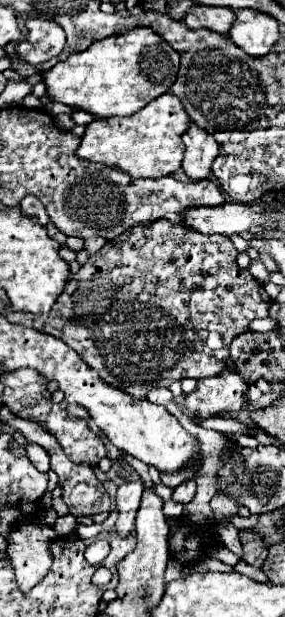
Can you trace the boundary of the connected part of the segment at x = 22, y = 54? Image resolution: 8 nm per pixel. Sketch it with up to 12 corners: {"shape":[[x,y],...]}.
{"shape":[[30,17],[28,35],[16,45],[22,61],[34,67],[60,55],[64,29]]}

